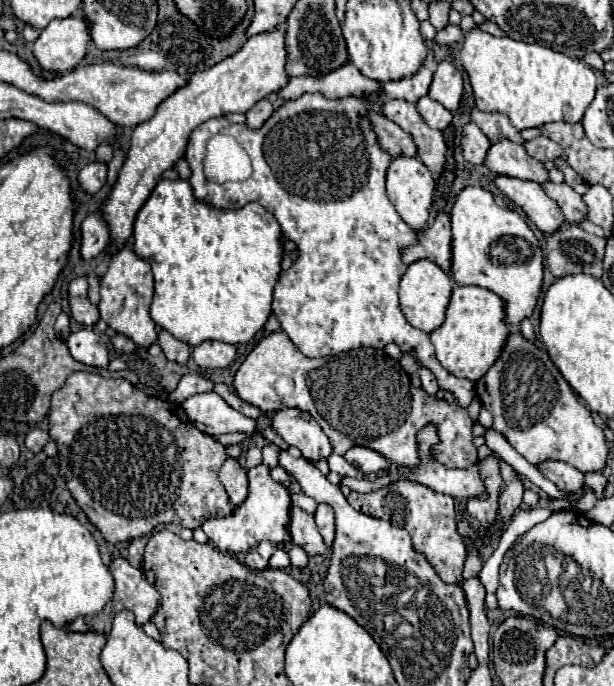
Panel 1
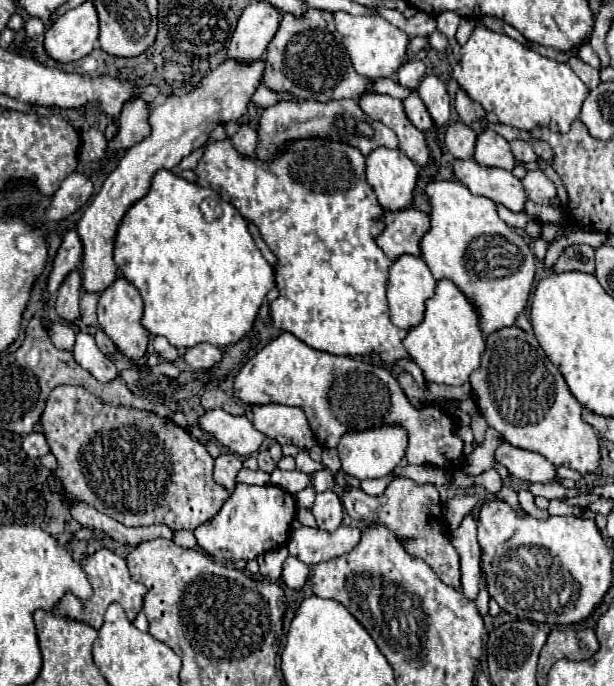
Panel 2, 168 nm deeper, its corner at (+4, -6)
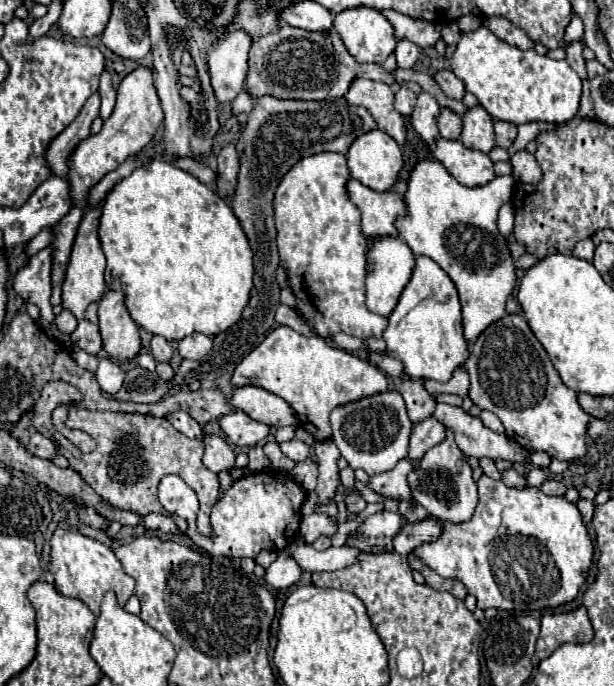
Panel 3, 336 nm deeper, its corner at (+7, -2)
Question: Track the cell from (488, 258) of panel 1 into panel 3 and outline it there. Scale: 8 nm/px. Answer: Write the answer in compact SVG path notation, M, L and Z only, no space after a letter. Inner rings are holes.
M424 160L416 164L408 180L408 192L404 196L408 206L408 216L396 220L398 234L402 240L412 248L416 256L432 258L456 284L462 304L462 318L464 318L464 336L470 344L476 342L478 334L486 330L492 322L506 316L506 300L516 286L516 268L514 258L508 248L508 240L500 234L496 226L498 210L504 202L512 200L516 182L512 176L500 176L492 180L488 186L482 188L468 188L460 184L448 170L436 160Z

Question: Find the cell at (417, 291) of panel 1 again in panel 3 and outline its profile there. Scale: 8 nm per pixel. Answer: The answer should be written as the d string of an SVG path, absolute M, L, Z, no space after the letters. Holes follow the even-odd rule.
M386 236L370 240L366 276L366 306L370 312L380 316L392 314L392 306L396 306L396 298L400 298L400 290L404 290L408 278L412 278L412 266L416 266L416 256L402 238Z

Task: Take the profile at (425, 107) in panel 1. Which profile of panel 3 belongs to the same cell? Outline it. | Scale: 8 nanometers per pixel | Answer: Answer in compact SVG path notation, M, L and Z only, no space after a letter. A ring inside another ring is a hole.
M400 88L396 90L396 100L394 100L394 108L402 114L402 116L410 116L412 110L416 106L416 94L410 92L408 88Z

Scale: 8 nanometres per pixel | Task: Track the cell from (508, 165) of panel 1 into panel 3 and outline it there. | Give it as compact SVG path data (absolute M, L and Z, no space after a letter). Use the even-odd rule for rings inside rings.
M476 106L476 108L470 108L464 118L462 118L462 136L460 136L460 142L464 146L468 146L470 150L480 150L484 154L488 154L492 148L496 148L496 136L492 134L492 116L482 108L482 106Z

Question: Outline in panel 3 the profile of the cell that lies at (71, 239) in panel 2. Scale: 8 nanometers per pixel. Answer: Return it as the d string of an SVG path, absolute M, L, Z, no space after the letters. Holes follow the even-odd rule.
M44 248L38 254L34 254L26 268L22 268L16 274L14 290L30 304L36 304L40 308L40 326L44 330L50 328L54 322L54 312L50 304L50 292L52 292L52 248Z

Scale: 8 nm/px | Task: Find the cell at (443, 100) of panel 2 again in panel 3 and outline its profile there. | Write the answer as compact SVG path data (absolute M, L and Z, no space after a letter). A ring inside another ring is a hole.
M422 92L418 96L416 108L410 116L414 130L420 134L420 138L424 142L434 142L438 138L438 128L436 128L436 118L440 116L440 104L436 102L436 98L428 92Z

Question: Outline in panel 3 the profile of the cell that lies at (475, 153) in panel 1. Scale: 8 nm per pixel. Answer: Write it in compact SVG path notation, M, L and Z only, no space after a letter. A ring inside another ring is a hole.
M442 108L440 118L438 118L438 130L444 140L458 140L460 130L462 130L462 118L456 112Z

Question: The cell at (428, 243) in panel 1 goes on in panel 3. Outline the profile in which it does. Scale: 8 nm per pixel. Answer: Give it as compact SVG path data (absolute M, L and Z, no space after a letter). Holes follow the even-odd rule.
M358 180L348 182L350 200L362 214L362 234L370 240L396 234L396 218L404 214L404 198L396 192L376 192L362 186Z

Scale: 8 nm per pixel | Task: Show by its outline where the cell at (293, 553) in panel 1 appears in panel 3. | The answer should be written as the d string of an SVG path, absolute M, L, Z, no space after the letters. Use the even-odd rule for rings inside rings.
M280 550L278 558L266 568L266 582L278 590L282 588L290 588L292 584L296 584L302 576L300 566L296 566L296 560L292 558L292 554L288 554L288 550Z

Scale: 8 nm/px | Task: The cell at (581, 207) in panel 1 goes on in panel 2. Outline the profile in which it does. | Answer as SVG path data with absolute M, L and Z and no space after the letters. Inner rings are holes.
M529 170L525 178L521 178L521 184L525 188L527 198L537 204L553 204L557 196L555 184L541 170Z

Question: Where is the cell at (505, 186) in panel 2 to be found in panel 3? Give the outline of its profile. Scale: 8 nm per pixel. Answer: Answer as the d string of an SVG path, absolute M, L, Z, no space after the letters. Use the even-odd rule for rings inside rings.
M438 140L436 148L438 162L464 186L478 188L496 178L494 162L488 154L466 148L460 140Z

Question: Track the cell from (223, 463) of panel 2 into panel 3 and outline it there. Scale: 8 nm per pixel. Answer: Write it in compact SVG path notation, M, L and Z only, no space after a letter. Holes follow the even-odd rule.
M206 434L204 436L204 466L212 472L230 472L234 468L234 450L232 446L220 438L220 436L212 436L212 434Z

